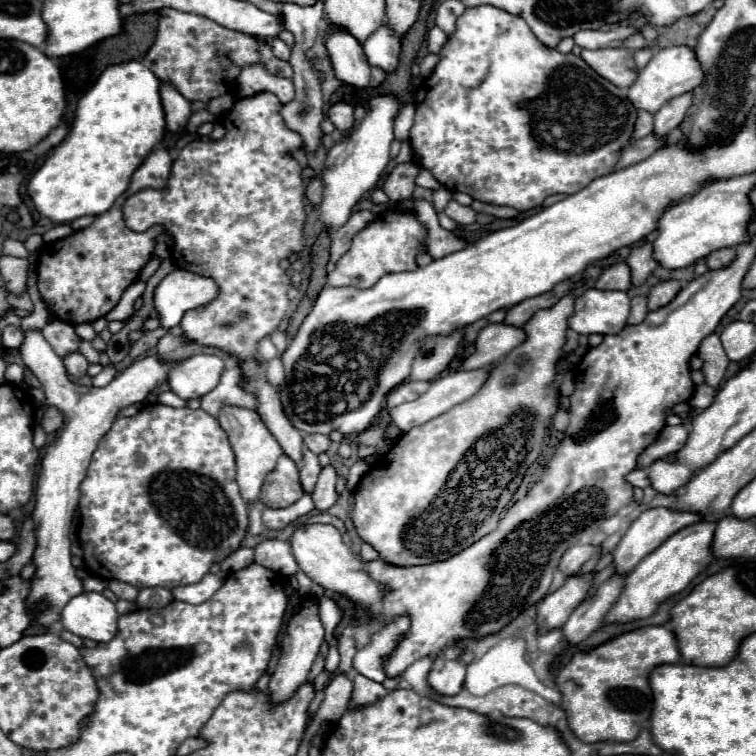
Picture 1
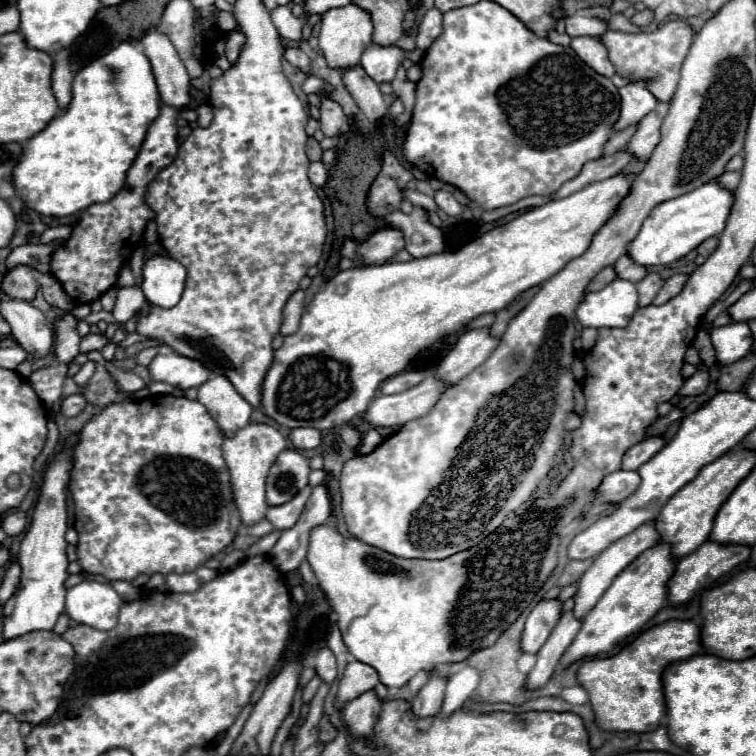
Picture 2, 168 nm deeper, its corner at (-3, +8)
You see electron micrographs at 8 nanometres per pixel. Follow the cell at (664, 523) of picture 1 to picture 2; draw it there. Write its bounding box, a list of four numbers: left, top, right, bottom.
[574,522,660,618]

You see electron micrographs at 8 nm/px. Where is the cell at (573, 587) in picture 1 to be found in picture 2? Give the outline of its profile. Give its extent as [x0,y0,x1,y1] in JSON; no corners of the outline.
[522,598,562,652]

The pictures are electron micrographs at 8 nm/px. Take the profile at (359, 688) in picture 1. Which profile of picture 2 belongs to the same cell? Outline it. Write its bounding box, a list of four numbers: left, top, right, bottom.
[344,690,382,738]

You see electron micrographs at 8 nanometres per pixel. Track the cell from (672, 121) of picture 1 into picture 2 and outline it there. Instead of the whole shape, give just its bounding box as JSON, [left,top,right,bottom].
[626,102,670,160]

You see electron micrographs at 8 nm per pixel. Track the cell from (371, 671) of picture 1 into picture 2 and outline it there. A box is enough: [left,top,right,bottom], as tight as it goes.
[336,660,380,706]

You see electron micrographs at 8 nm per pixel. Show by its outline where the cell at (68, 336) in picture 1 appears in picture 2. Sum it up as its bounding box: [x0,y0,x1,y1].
[52,312,80,362]

